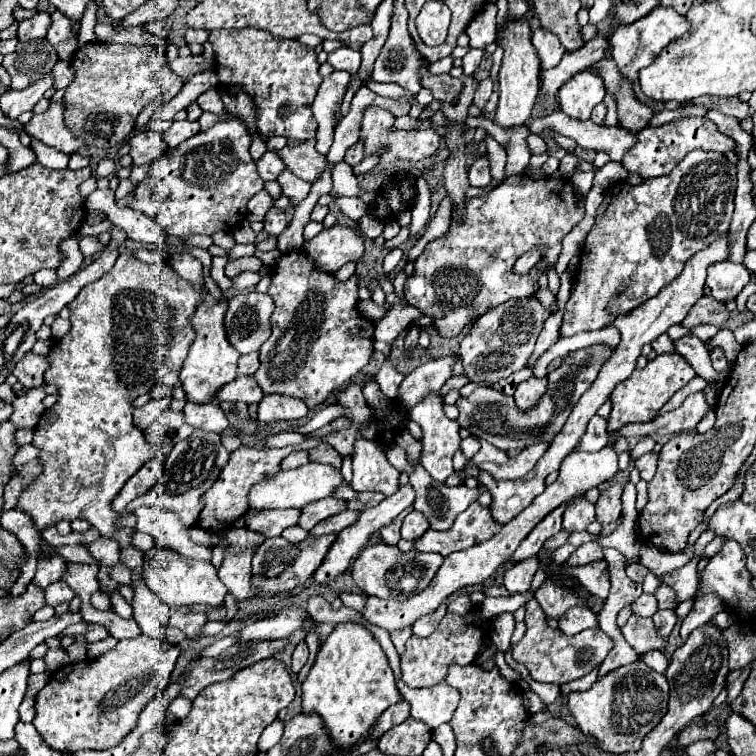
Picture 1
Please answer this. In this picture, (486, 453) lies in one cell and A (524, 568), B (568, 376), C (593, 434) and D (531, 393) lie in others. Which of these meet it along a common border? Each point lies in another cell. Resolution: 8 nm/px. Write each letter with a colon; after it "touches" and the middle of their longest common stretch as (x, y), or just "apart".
A: apart
B: touches (490, 443)
C: apart
D: apart

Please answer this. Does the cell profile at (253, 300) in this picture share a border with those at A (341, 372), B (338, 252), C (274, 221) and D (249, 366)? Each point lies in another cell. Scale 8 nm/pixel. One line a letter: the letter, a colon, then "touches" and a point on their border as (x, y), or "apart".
A: touches (270, 320)
B: apart
C: apart
D: touches (248, 352)

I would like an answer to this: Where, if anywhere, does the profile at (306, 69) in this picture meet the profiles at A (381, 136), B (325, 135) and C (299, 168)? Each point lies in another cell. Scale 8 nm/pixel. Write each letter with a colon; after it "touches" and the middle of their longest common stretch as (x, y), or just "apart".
A: apart
B: touches (311, 108)
C: touches (308, 139)

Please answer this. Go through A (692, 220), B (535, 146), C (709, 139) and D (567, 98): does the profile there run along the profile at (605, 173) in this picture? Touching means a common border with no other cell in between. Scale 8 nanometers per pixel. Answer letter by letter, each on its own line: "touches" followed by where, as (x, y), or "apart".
A: touches (616, 183)
B: apart
C: touches (624, 167)
D: apart

